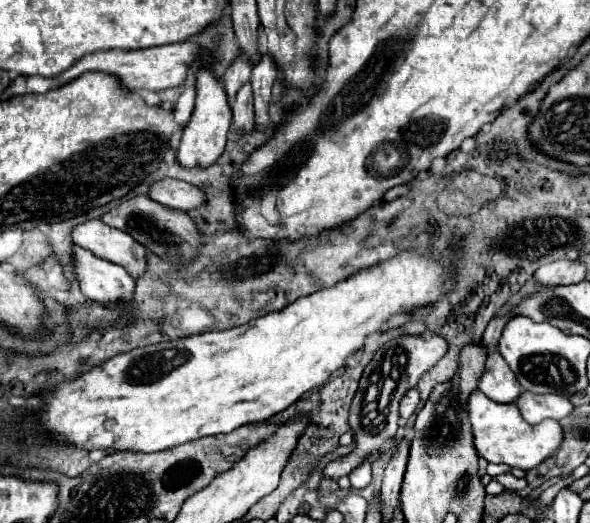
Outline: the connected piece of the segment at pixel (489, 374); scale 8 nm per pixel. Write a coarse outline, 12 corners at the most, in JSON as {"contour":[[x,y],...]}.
{"contour":[[498,351],[488,355],[480,391],[496,403],[522,393]]}

